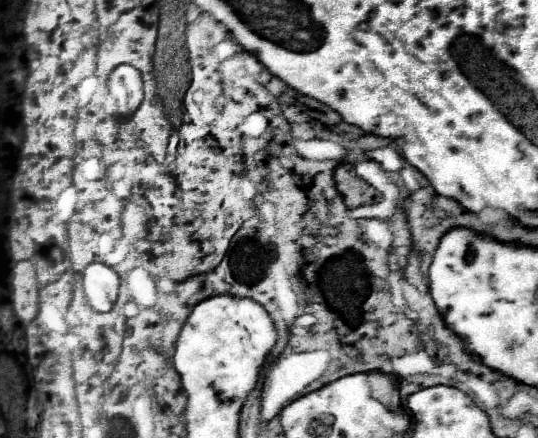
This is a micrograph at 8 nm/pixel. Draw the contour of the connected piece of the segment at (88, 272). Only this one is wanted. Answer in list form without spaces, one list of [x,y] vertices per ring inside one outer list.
[[[94,262],[84,270],[82,286],[84,286],[86,298],[94,310],[110,312],[116,298],[118,298],[120,276],[112,268],[108,268],[106,264]]]

